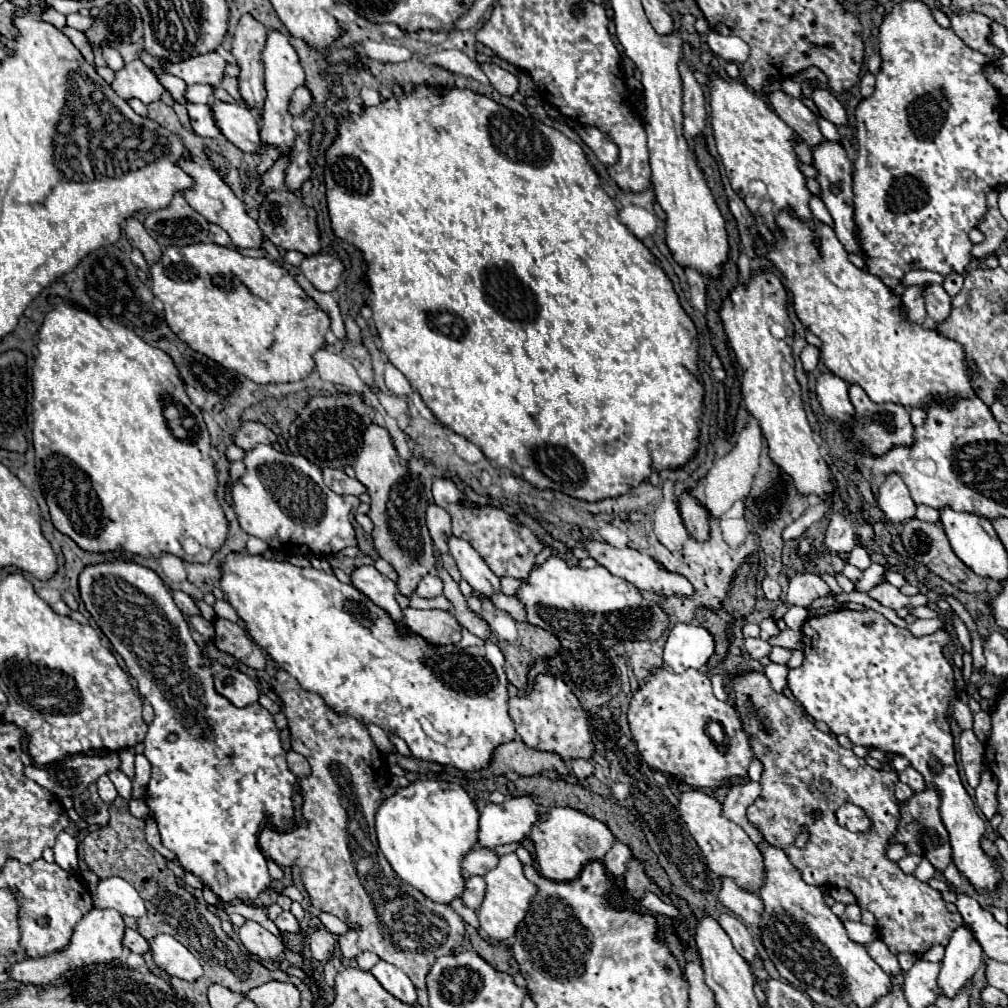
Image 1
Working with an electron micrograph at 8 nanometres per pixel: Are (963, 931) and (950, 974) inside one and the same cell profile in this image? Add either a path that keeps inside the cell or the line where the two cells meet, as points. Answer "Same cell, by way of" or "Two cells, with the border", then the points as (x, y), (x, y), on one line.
Same cell, by way of (950, 971)

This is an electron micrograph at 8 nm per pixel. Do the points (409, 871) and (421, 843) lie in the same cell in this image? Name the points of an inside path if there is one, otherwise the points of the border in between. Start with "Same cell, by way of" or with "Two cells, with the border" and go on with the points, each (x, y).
Same cell, by way of (421, 859)

